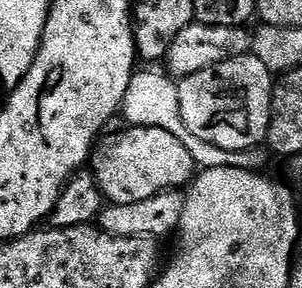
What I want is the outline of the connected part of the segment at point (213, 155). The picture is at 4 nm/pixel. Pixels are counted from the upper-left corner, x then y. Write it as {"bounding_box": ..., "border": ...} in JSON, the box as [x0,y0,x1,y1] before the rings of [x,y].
{"bounding_box":[122,71,270,171],"border":[[[154,71],[135,72],[130,80],[128,91],[125,92],[125,99],[122,101],[122,117],[127,120],[129,126],[150,126],[160,127],[161,130],[168,130],[176,138],[184,143],[192,155],[192,159],[197,168],[216,169],[218,167],[230,167],[242,171],[260,171],[270,159],[269,152],[263,146],[254,146],[250,149],[243,149],[240,152],[230,152],[226,148],[216,147],[214,144],[205,143],[204,139],[199,139],[192,135],[183,123],[180,115],[179,93],[175,80],[165,72],[156,73]]]}

